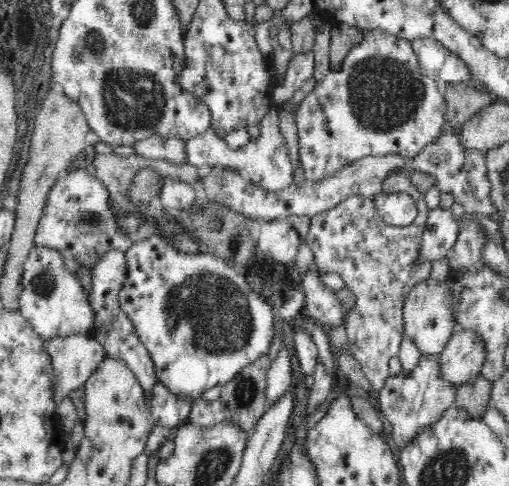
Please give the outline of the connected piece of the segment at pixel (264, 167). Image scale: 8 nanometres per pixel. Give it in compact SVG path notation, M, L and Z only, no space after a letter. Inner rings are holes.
M272 104L265 115L259 119L259 137L252 138L248 143L237 149L232 149L224 138L219 137L212 127L209 127L201 135L187 139L183 143L185 148L186 161L189 165L196 167L200 175L207 176L211 172L223 171L235 172L245 178L258 189L267 193L276 191L277 187L286 186L291 183L291 162L287 156L284 135L280 130L280 115L278 105Z

